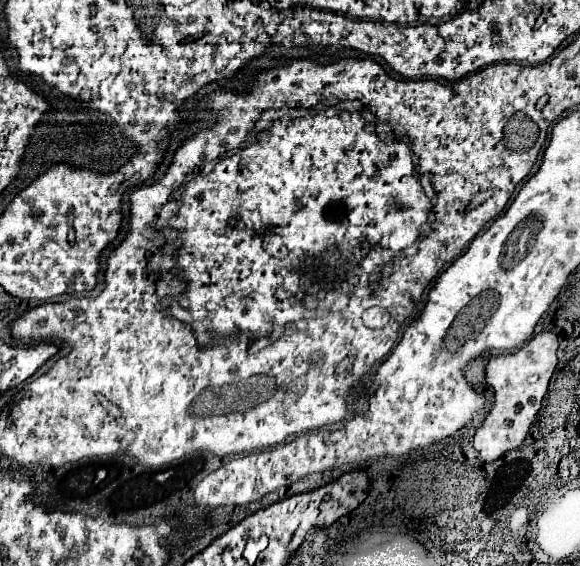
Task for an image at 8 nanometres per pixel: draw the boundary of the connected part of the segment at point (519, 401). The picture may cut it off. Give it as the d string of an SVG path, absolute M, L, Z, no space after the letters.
M539 332L517 352L489 358L485 366L485 382L493 388L495 400L483 426L475 432L475 438L473 438L475 450L485 462L493 462L501 458L507 450L513 450L523 444L529 428L537 420L541 400L555 372L557 346L559 344L557 344L555 332Z

